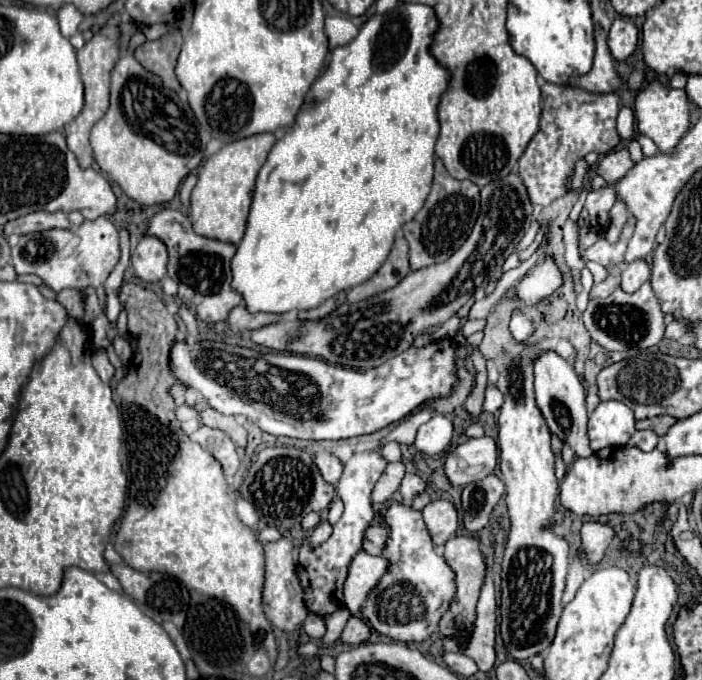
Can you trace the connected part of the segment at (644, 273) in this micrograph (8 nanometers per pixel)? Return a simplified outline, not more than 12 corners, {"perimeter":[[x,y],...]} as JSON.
{"perimeter":[[645,259],[629,263],[621,273],[621,289],[637,291],[649,281]]}

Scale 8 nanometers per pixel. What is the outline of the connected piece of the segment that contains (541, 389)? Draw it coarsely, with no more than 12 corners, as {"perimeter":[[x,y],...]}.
{"perimeter":[[555,351],[535,361],[535,399],[575,457],[587,437],[585,389]]}

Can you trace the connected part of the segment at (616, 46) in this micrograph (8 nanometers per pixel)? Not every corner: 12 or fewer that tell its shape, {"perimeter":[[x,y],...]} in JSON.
{"perimeter":[[615,19],[609,49],[625,61],[637,47],[639,31],[631,19]]}

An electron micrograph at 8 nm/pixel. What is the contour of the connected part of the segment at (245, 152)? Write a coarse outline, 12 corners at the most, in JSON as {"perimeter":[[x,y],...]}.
{"perimeter":[[273,133],[225,145],[197,171],[193,231],[239,245]]}

